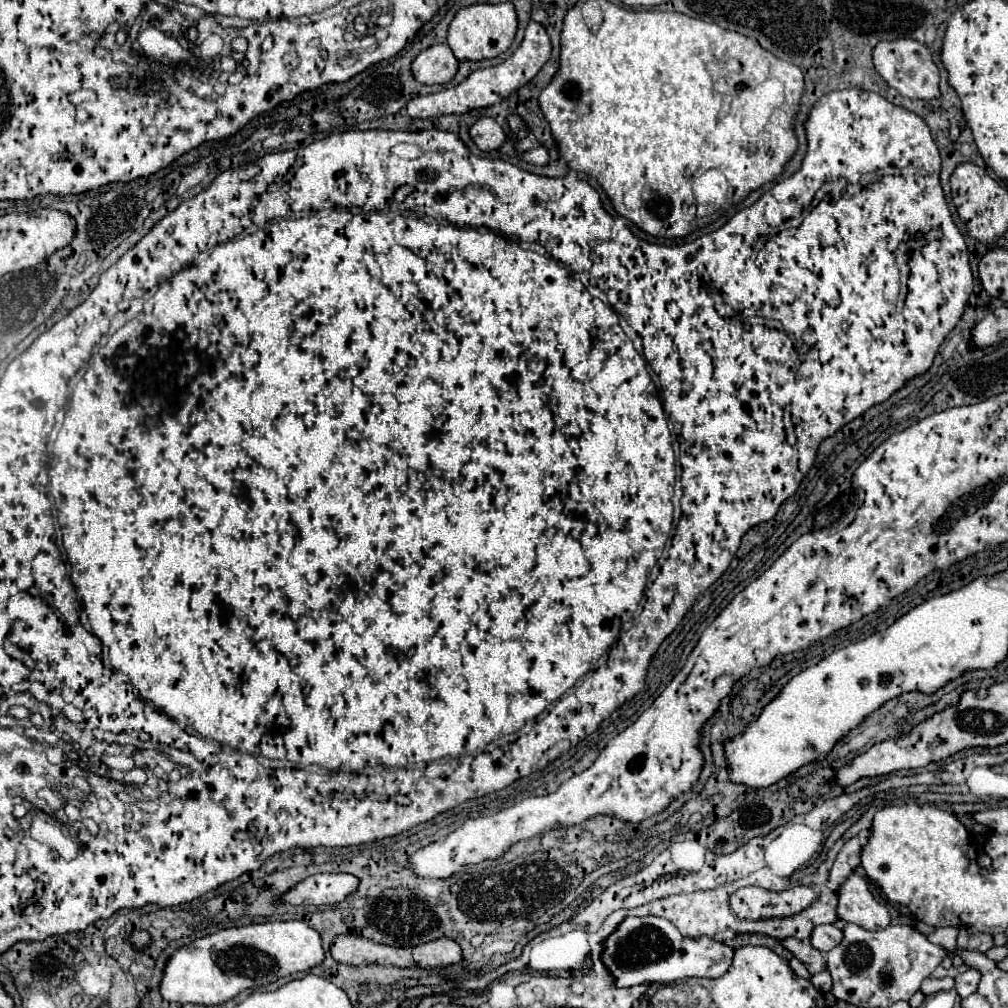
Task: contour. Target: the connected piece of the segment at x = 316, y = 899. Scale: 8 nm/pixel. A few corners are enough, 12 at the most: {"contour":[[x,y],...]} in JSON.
{"contour":[[319,873],[279,897],[291,905],[339,903],[357,887],[347,873]]}

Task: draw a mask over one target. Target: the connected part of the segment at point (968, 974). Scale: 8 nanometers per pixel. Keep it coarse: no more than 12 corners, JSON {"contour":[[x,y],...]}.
{"contour":[[975,969],[955,977],[955,989],[965,999],[977,991],[981,975]]}

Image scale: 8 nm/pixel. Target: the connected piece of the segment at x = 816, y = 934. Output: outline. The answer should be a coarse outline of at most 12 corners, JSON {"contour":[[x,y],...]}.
{"contour":[[819,925],[811,945],[821,953],[837,947],[843,931],[835,925]]}

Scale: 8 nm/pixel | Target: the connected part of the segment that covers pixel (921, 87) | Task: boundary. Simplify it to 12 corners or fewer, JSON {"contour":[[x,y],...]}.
{"contour":[[913,39],[881,41],[873,65],[909,99],[939,97],[931,51]]}

